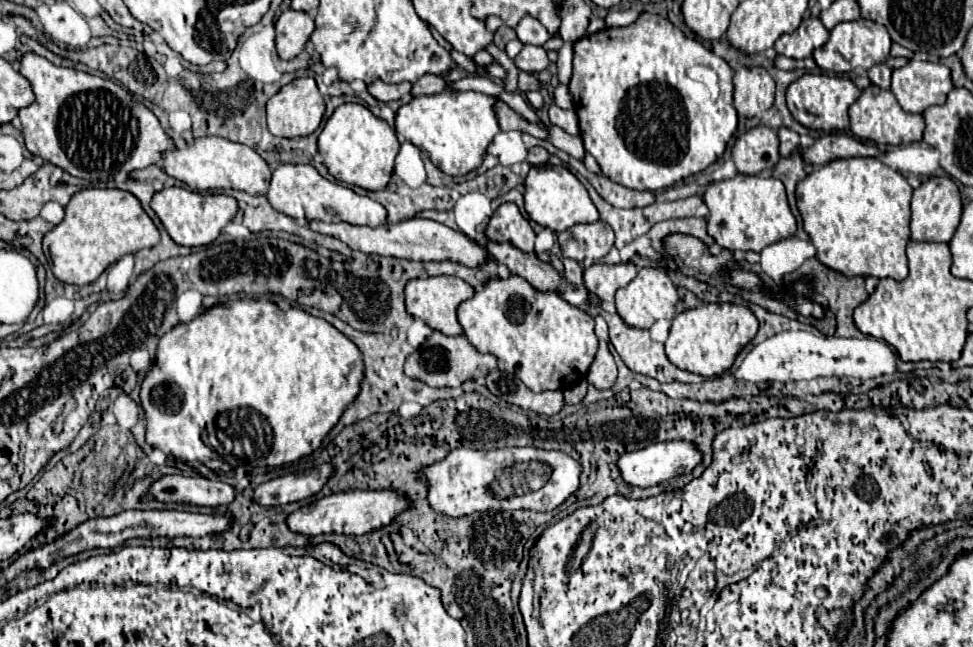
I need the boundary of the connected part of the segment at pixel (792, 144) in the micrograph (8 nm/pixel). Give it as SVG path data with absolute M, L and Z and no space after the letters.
M780 127L776 133L778 133L778 139L780 139L780 155L782 157L788 157L792 151L798 149L800 137L798 137L796 131L792 131L788 127Z

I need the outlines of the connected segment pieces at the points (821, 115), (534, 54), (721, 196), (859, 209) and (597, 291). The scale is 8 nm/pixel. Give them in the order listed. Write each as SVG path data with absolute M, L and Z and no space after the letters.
M806 73L788 87L786 99L788 99L790 113L804 127L822 129L822 131L844 131L850 127L848 107L860 97L860 93L862 91L846 77L828 77L828 75Z
M524 45L522 51L514 57L514 65L526 73L540 73L548 67L548 57L542 47Z
M738 173L732 179L710 183L702 195L708 207L708 235L728 251L756 251L788 239L796 231L796 219L788 207L786 191L782 181L774 177L760 175L742 175Z
M850 157L834 159L810 175L806 175L796 185L798 211L804 221L804 231L816 247L816 257L826 267L840 271L846 277L892 277L896 281L906 279L906 243L910 241L910 199L912 187L902 173L890 169L876 157Z
M616 263L616 265L592 265L584 269L584 285L592 295L602 303L614 303L614 293L620 287L626 287L638 275L634 263Z

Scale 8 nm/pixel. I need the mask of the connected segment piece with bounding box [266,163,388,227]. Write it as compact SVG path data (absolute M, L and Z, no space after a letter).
M280 163L272 171L272 181L270 181L266 199L280 213L294 217L298 221L300 219L320 219L326 223L346 221L352 225L368 225L368 227L380 227L388 221L388 211L378 201L364 195L356 195L350 187L330 183L312 165Z

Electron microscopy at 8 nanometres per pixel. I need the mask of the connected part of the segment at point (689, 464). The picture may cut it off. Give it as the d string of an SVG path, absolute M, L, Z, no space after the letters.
M666 441L666 443L652 443L650 447L644 447L640 451L634 453L624 453L618 461L618 467L622 471L622 477L626 483L630 485L638 485L638 487L650 487L650 485L658 485L662 481L668 481L672 477L678 475L686 475L692 473L692 469L696 465L702 463L702 453L700 449L692 443L692 441Z

